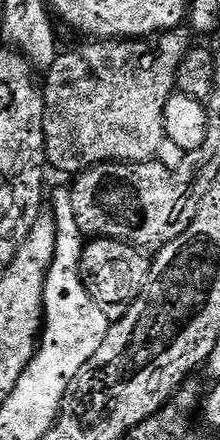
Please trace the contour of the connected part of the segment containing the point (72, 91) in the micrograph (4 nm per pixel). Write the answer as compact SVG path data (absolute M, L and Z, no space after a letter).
M177 27L153 35L147 39L96 39L92 45L80 45L77 49L72 49L69 53L61 52L56 58L56 62L46 70L48 77L42 84L44 94L44 156L49 166L53 165L60 173L72 173L79 175L85 169L94 165L105 163L135 163L137 161L150 161L157 156L156 153L163 145L166 145L164 136L164 112L166 103L172 98L173 93L177 92L176 72L182 63L182 59L188 54L190 48L190 33L187 28Z

